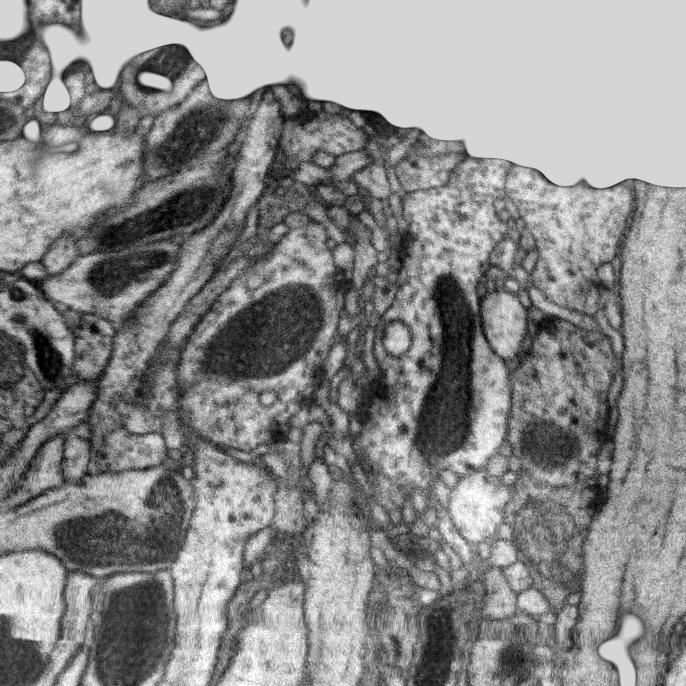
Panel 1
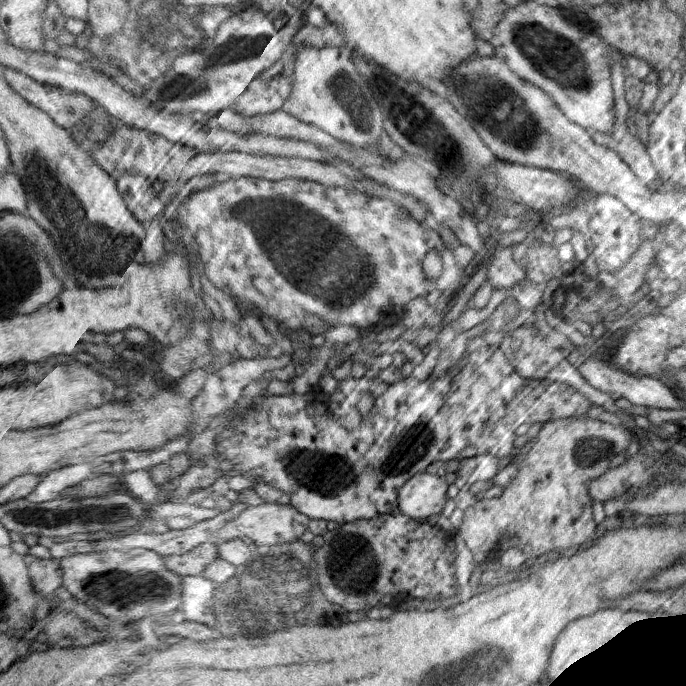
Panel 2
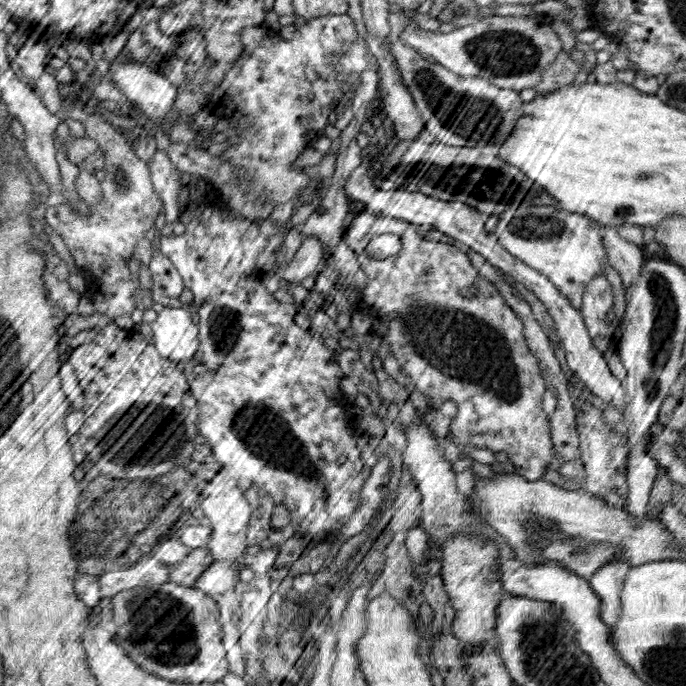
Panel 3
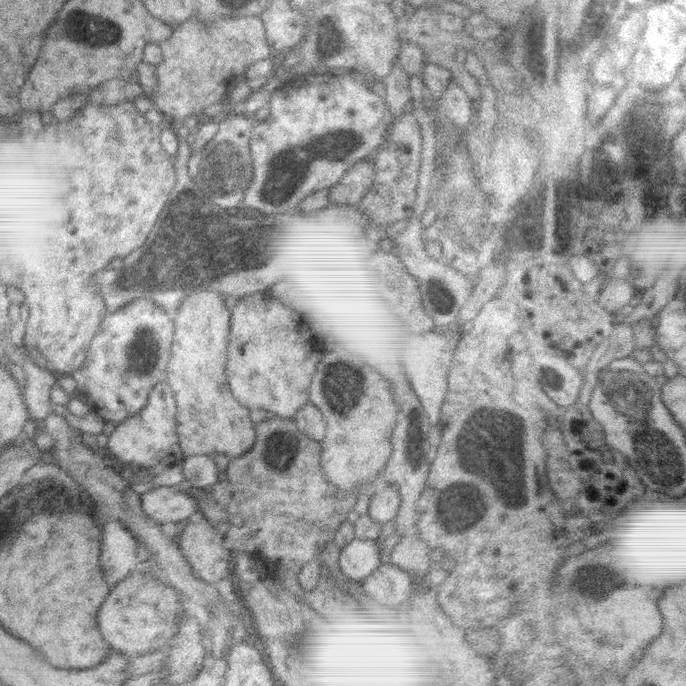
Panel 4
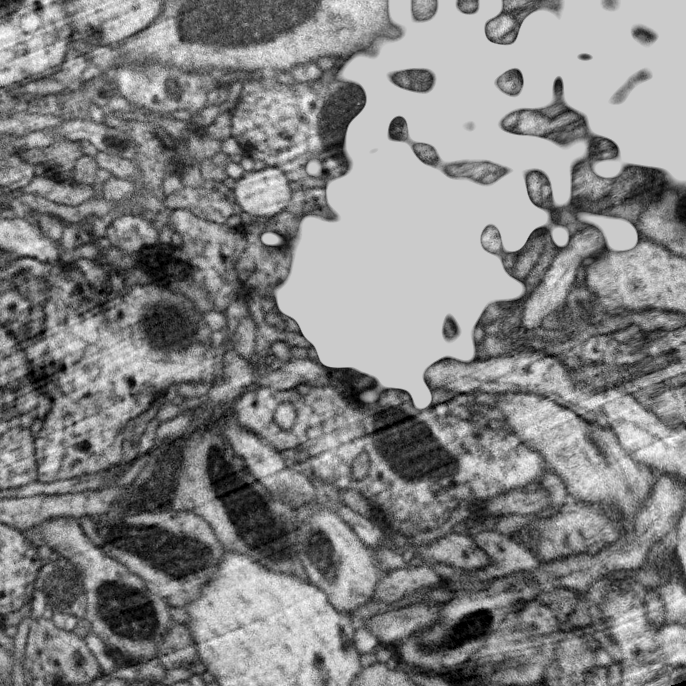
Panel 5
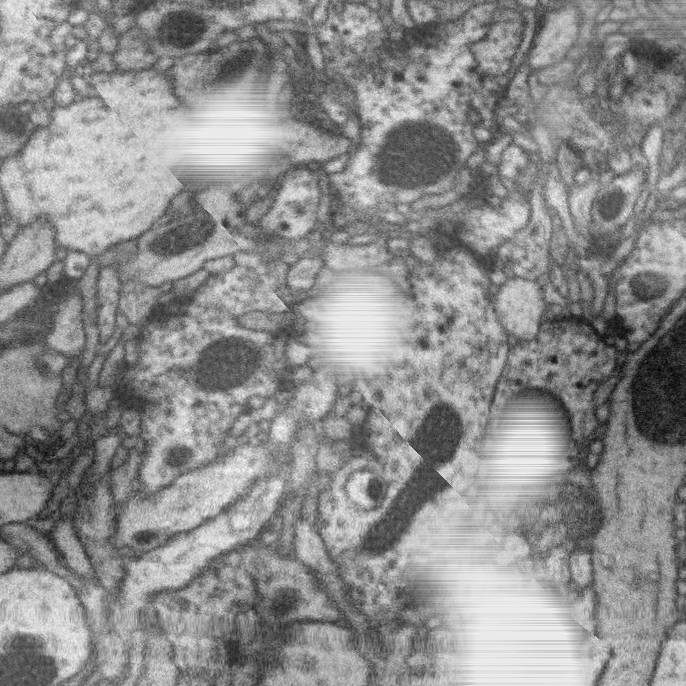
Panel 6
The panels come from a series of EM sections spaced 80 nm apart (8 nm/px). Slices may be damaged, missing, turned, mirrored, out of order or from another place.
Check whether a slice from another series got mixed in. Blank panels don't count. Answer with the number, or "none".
4

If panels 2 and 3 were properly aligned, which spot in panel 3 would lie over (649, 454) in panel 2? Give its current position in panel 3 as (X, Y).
(90, 137)

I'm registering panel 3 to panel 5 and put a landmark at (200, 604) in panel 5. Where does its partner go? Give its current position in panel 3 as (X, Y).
(517, 108)

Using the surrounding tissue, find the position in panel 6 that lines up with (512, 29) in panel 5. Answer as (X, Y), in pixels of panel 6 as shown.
(572, 591)

